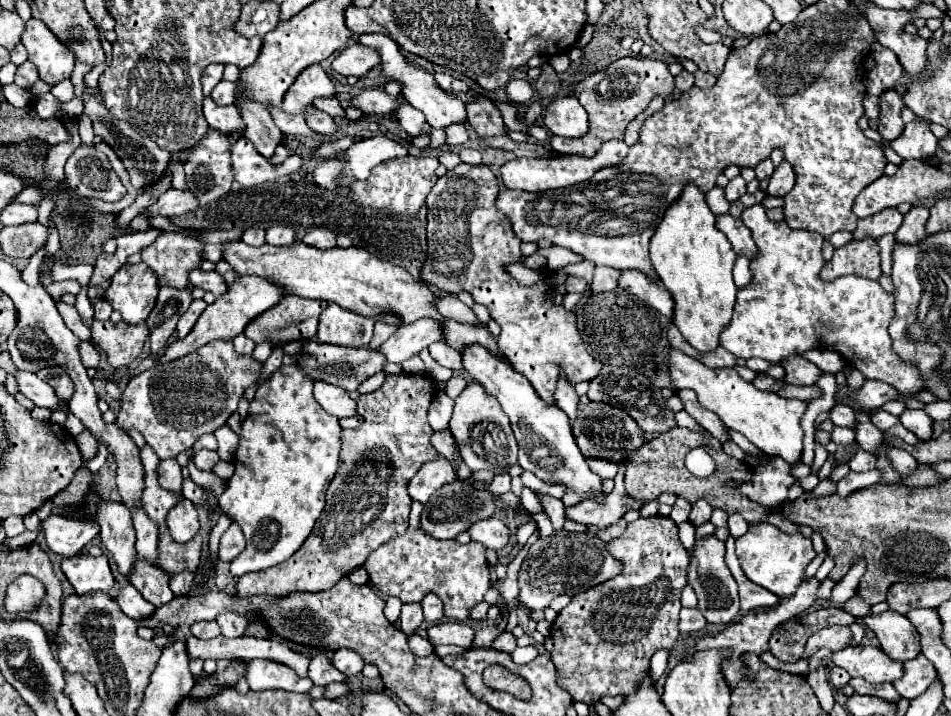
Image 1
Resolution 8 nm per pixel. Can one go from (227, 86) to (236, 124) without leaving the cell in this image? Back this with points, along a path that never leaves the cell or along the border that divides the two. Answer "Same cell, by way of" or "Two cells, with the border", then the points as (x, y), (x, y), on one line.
Two cells, with the border (210, 96), (218, 104), (224, 106), (230, 104), (237, 104)

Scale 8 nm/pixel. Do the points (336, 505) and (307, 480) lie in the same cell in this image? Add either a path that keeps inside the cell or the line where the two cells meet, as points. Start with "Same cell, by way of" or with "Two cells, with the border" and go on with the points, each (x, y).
Two cells, with the border (301, 547), (312, 533), (317, 519), (319, 519), (325, 508), (327, 489), (335, 478), (340, 465), (341, 437)

